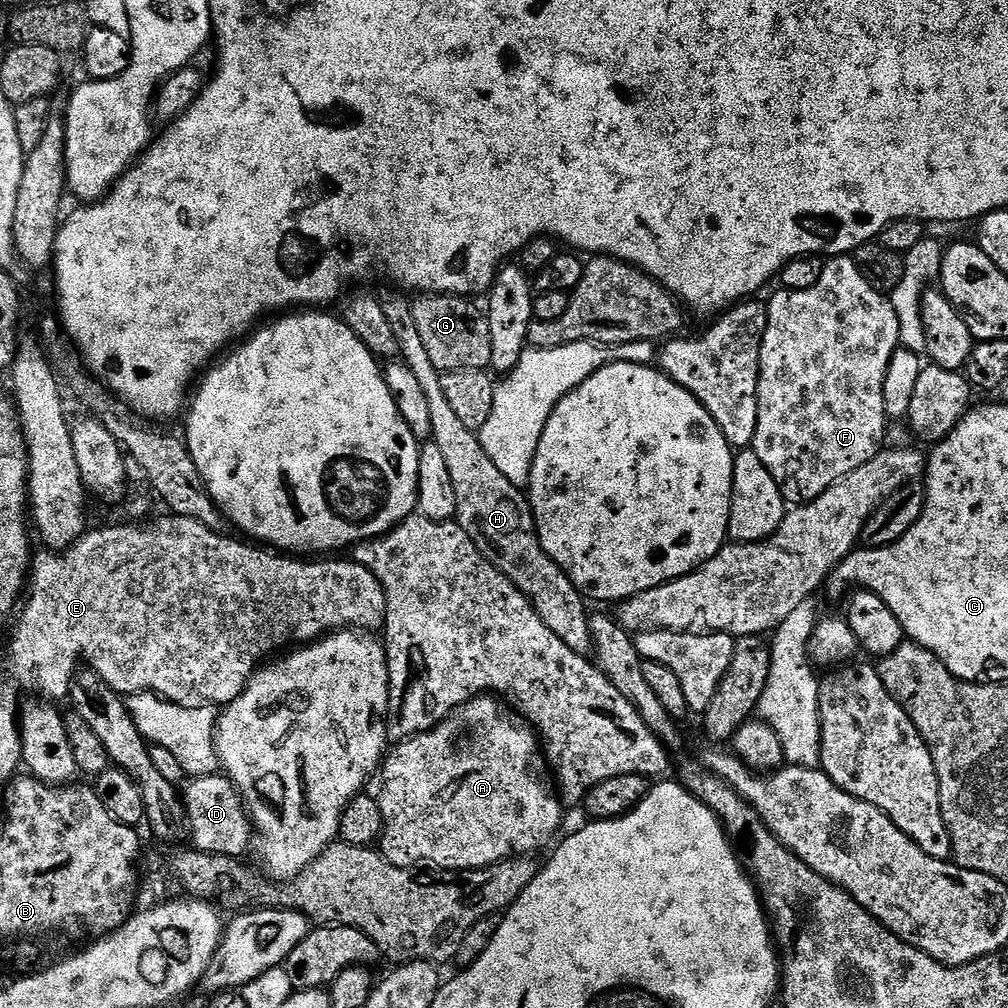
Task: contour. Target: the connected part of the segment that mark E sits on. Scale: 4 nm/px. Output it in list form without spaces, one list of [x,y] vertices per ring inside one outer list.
[[[164,514],[161,520],[156,520],[145,528],[138,524],[124,524],[121,528],[100,528],[97,532],[90,530],[77,544],[61,552],[41,551],[41,556],[39,553],[33,559],[30,569],[30,587],[27,589],[26,599],[19,613],[20,621],[18,616],[15,621],[16,629],[12,632],[12,641],[8,644],[9,674],[20,684],[37,684],[41,694],[44,695],[41,697],[49,701],[67,701],[72,690],[72,682],[81,667],[80,659],[84,659],[88,663],[85,665],[91,671],[98,673],[102,682],[106,682],[106,686],[121,694],[152,692],[172,704],[192,706],[199,702],[204,706],[227,706],[236,701],[238,694],[242,694],[242,690],[246,690],[246,686],[252,681],[252,677],[256,675],[261,665],[277,655],[276,648],[288,650],[293,646],[303,646],[341,630],[383,629],[388,599],[378,578],[374,578],[374,574],[366,566],[357,564],[351,558],[345,558],[345,560],[328,558],[325,559],[328,560],[325,564],[303,564],[300,561],[303,559],[289,558],[287,555],[277,554],[275,551],[265,550],[263,547],[253,546],[243,539],[240,540],[231,540],[228,534],[210,530],[202,526],[202,522],[194,522],[194,518]]]

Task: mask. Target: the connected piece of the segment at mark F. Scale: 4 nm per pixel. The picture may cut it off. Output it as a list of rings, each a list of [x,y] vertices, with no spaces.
[[[848,254],[831,257],[825,263],[822,278],[818,278],[818,282],[810,290],[794,290],[793,292],[776,290],[772,300],[767,301],[767,305],[768,321],[766,334],[762,338],[760,381],[758,382],[758,430],[754,434],[751,449],[762,460],[762,465],[766,466],[766,469],[773,475],[774,482],[778,484],[778,490],[784,495],[789,505],[808,504],[814,498],[826,494],[830,486],[854,474],[858,466],[866,466],[870,458],[874,458],[882,451],[882,445],[885,443],[883,442],[884,424],[886,425],[882,386],[886,383],[886,366],[890,366],[890,358],[896,353],[896,349],[901,347],[898,314],[894,314],[891,299],[885,293],[874,290],[870,282],[866,282],[855,259]]]

